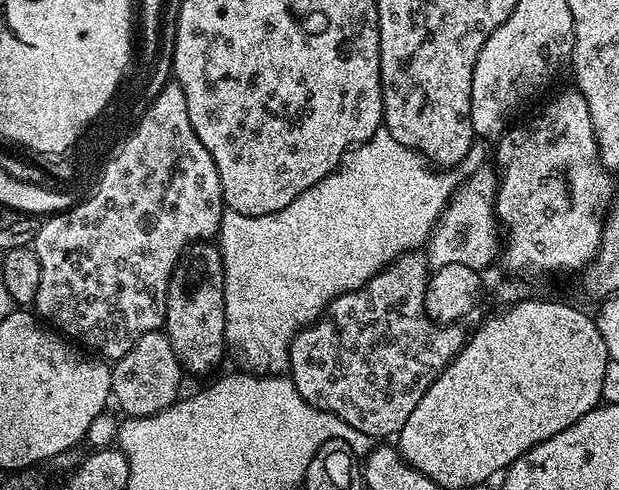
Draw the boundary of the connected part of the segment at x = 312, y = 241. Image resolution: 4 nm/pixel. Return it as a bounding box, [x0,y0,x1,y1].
[216,127,460,375]

